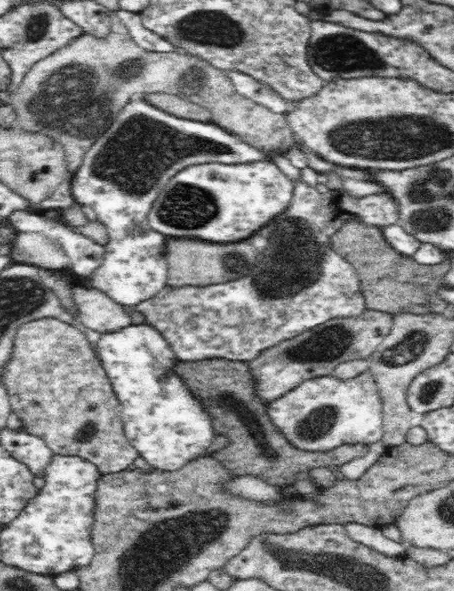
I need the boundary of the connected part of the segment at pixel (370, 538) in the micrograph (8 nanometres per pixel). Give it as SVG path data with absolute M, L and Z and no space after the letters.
M348 521L348 525L344 525L344 529L352 541L358 541L358 543L362 543L362 545L366 545L386 557L404 557L404 553L406 553L406 547L384 537L382 529L366 527L358 521Z

